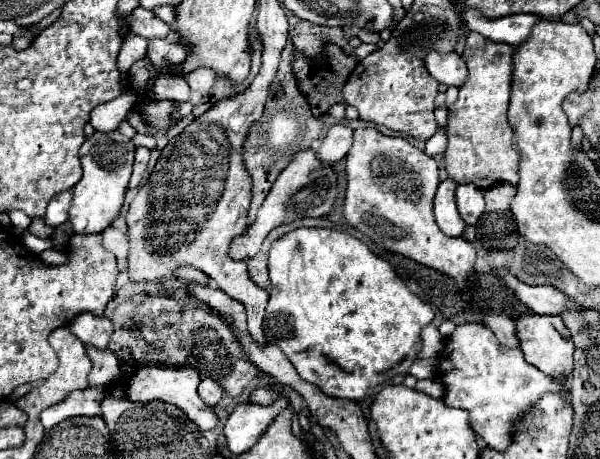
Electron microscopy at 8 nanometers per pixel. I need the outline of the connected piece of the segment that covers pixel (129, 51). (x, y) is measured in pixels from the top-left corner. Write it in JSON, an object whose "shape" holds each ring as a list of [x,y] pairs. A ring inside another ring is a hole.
{"shape":[[[129,33],[121,45],[121,51],[119,51],[119,57],[117,57],[117,69],[123,77],[123,85],[127,81],[127,73],[129,73],[129,67],[139,61],[147,51],[147,39],[135,35],[135,33]]]}

